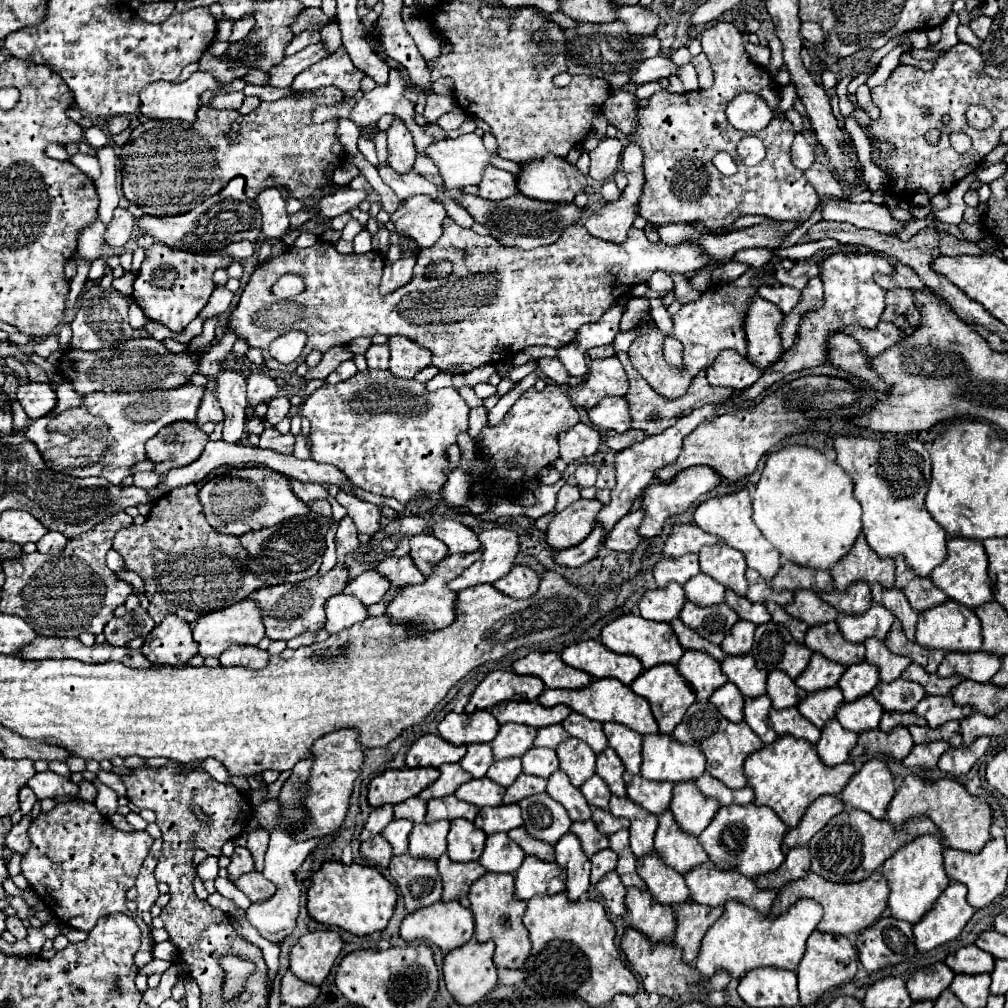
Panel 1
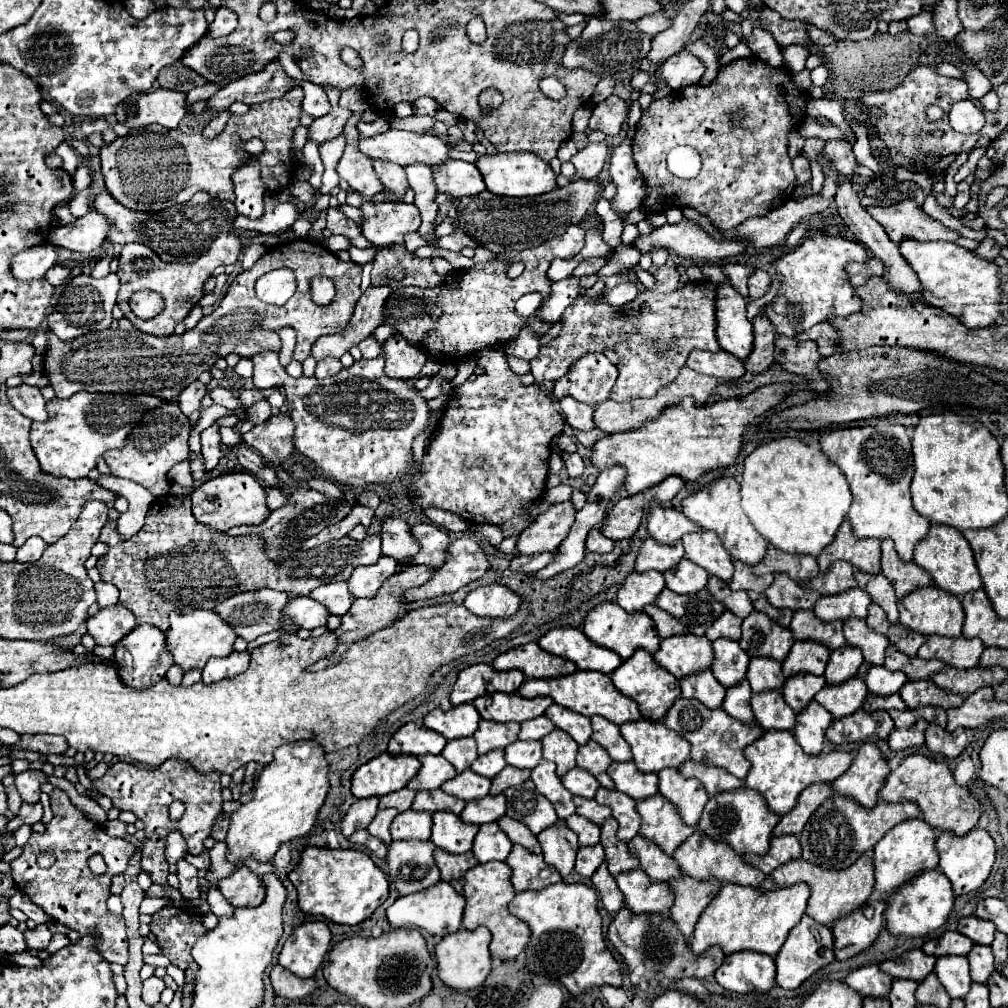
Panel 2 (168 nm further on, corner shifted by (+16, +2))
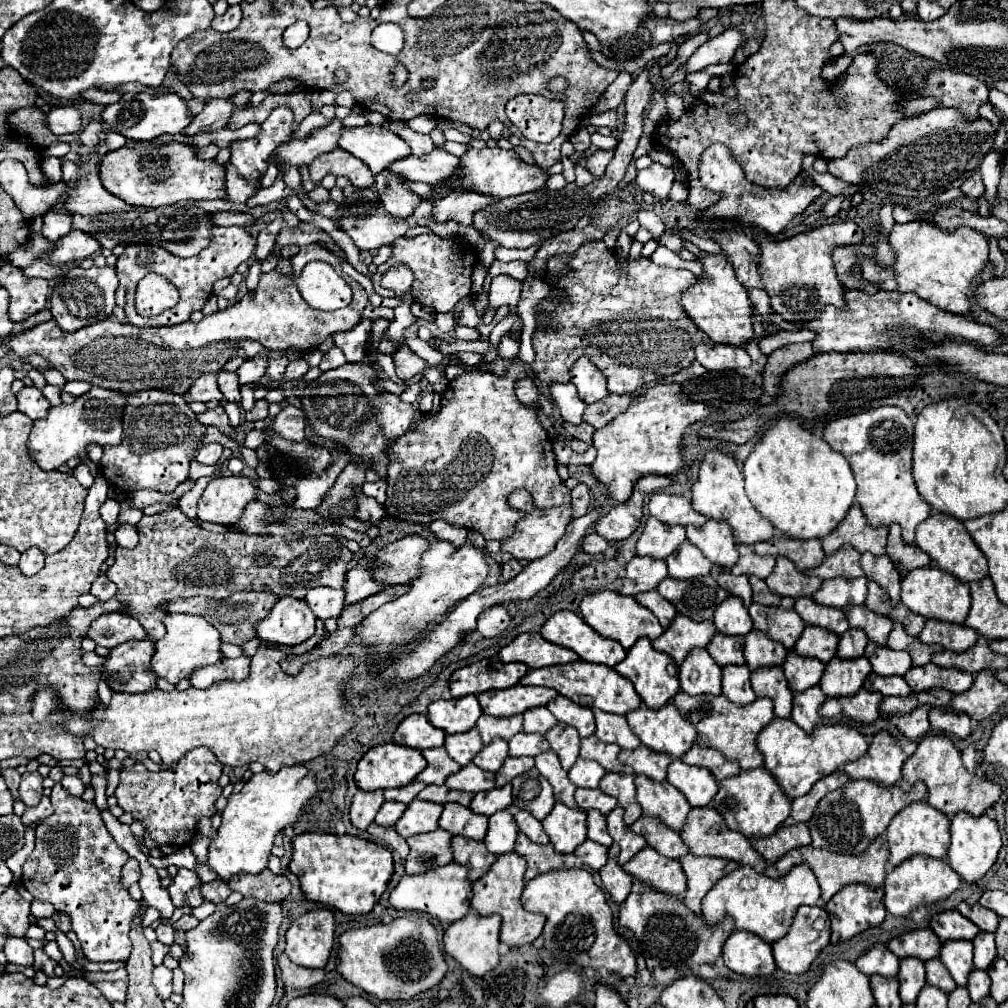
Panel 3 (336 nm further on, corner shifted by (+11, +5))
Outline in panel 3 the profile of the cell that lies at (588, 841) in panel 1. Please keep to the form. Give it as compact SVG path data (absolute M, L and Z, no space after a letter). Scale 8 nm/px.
M597 809L587 811L587 837L595 843L601 843L605 847L609 847L613 843L611 835L607 833L607 825L605 825L605 815L601 815Z

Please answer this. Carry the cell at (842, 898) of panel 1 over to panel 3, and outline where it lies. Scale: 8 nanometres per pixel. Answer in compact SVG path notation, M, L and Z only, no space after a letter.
M885 835L877 837L869 847L867 851L859 853L859 855L839 855L839 853L829 853L825 849L815 849L815 847L799 847L799 849L793 849L789 851L783 859L767 865L765 869L765 875L767 877L783 877L787 875L795 865L809 865L811 871L815 873L815 877L819 879L819 885L821 885L821 901L827 903L835 893L839 893L843 887L851 885L851 883L861 883L861 885L867 885L871 889L879 889L883 887L883 881L885 881L885 867L887 867L887 839Z

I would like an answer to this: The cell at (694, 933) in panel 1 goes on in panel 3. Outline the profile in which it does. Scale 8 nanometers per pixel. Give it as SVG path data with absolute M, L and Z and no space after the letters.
M691 853L681 857L679 863L687 875L687 891L685 891L683 903L695 915L701 915L701 899L705 897L705 893L709 893L723 875L739 867L739 863L733 863L733 861L725 861L717 857L695 857Z

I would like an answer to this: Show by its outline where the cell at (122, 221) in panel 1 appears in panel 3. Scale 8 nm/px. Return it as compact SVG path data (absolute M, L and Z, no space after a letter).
M73 229L55 241L53 249L49 251L49 257L53 263L67 263L67 261L91 257L99 249L101 245L91 235L85 235L85 231Z

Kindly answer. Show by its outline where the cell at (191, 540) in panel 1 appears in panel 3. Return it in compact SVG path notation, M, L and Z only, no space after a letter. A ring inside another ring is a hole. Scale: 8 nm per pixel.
M171 507L157 515L143 515L137 523L139 529L139 545L135 549L115 549L115 565L109 567L107 577L117 585L115 599L123 603L123 611L135 617L149 639L157 641L165 635L165 605L177 597L211 597L223 599L235 591L271 591L277 597L297 597L303 599L309 589L327 585L327 587L343 587L345 575L349 571L349 563L353 561L353 553L341 545L337 537L321 535L309 537L303 541L287 541L281 535L247 535L239 531L229 531L229 535L217 535L217 545L209 543L209 531L199 525L199 519L189 519L181 509ZM257 555L265 555L269 559L267 565L257 565Z

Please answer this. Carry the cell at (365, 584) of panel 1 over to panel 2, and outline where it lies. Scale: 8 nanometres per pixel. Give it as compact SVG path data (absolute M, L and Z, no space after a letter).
M330 582L330 584L318 586L316 590L310 592L310 598L320 602L322 606L326 606L326 610L332 616L344 616L354 602L352 594L348 592L346 582Z

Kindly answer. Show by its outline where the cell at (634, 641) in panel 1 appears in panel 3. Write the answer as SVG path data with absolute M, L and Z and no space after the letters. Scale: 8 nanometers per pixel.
M599 591L595 595L587 595L581 601L579 609L581 609L583 621L587 625L591 625L599 635L603 635L607 639L613 639L613 641L619 641L625 651L629 651L637 643L637 639L641 639L641 637L649 637L653 641L663 633L663 627L647 611L647 607L641 607L635 601L635 597L623 597L615 591Z

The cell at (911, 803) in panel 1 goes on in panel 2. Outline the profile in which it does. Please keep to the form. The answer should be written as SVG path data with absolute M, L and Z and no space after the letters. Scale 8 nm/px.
M910 754L902 764L890 772L880 796L886 802L906 802L912 800L920 806L924 820L936 830L952 830L954 834L968 834L980 818L980 802L968 792L968 788L958 786L948 764L942 758L928 758L922 754Z

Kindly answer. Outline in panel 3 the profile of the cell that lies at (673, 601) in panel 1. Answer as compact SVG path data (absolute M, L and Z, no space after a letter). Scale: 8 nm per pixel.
M633 557L627 565L627 577L623 581L621 595L639 595L655 591L657 585L667 577L667 563L651 557Z

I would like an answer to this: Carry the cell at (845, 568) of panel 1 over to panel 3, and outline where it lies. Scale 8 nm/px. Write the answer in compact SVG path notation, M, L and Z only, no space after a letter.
M853 505L845 519L823 539L825 555L833 555L839 547L851 545L859 553L873 553L875 557L885 555L887 545L887 527L873 529L867 521L863 511Z

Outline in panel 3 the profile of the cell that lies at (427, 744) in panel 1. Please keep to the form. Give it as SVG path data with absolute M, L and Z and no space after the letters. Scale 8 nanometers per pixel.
M415 713L401 721L401 725L393 735L393 741L397 745L407 745L419 751L435 749L435 747L443 747L445 731L433 727L425 715Z

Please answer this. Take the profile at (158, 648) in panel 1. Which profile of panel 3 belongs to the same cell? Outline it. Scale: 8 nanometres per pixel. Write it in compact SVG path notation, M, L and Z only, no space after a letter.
M131 639L115 649L107 657L107 685L113 691L145 693L155 689L157 675L153 675L149 663L155 643L151 639Z

